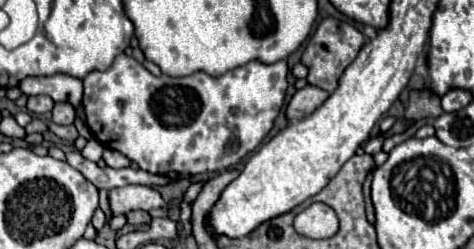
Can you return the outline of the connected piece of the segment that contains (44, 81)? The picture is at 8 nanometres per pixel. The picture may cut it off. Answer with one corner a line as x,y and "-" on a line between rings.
54,74
54,76
28,76
18,84
20,92
26,96
48,94
54,102
68,100
72,106
82,102
82,80
68,76
68,74

